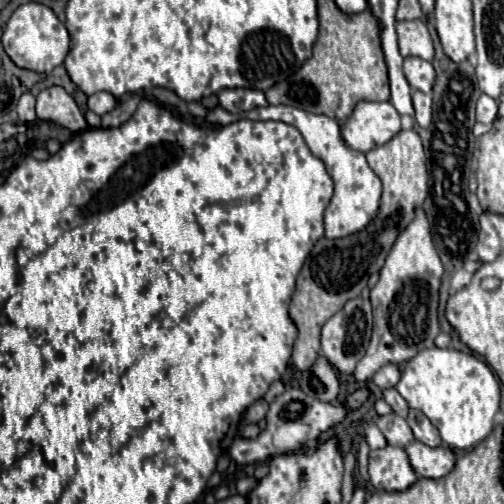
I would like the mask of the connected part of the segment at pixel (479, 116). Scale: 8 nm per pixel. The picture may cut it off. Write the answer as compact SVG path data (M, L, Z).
M482 94L478 98L478 104L476 104L476 120L490 126L494 122L494 118L496 118L496 112L498 112L498 102L492 100L490 96Z

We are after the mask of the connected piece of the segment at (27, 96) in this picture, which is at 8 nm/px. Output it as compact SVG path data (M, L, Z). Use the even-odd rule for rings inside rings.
M24 92L18 100L18 122L22 124L30 124L36 120L34 114L34 96L30 92Z

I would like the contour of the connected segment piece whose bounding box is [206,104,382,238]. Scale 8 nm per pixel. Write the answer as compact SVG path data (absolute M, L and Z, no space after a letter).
M264 106L264 108L254 108L252 112L244 112L244 114L232 114L224 108L214 108L208 114L208 122L212 124L232 124L238 118L250 118L250 120L282 120L286 124L292 124L300 130L300 134L304 136L308 148L312 150L312 154L316 158L320 158L330 174L330 178L334 180L334 196L330 200L330 204L324 210L324 230L326 230L326 238L342 238L348 234L354 234L358 230L362 230L378 212L380 206L380 190L382 190L382 182L380 178L370 170L370 166L366 164L366 156L362 152L356 152L352 148L348 148L342 140L340 134L340 124L334 118L328 118L324 114L312 114L312 112L304 112L300 108L292 108L292 106Z

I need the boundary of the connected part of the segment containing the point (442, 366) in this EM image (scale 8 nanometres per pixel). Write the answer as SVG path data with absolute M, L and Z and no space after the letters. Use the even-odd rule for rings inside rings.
M430 348L406 362L396 390L406 398L410 408L424 412L440 430L442 442L454 450L466 450L482 442L500 408L500 384L490 366L474 354L454 348Z

